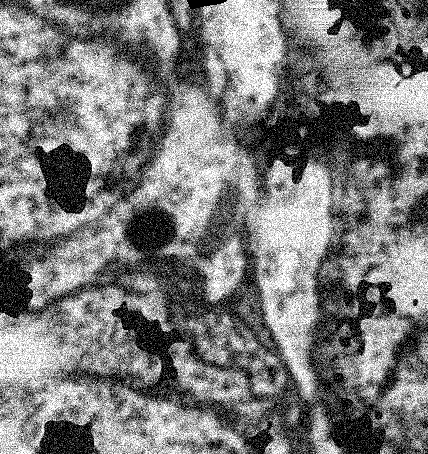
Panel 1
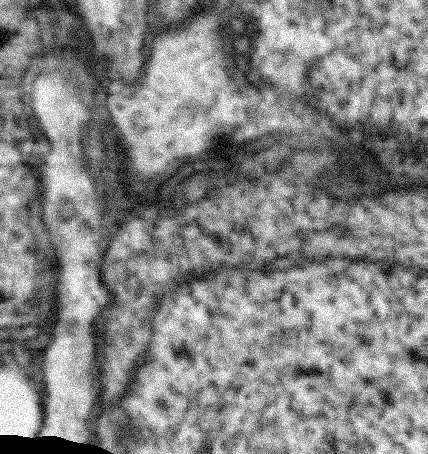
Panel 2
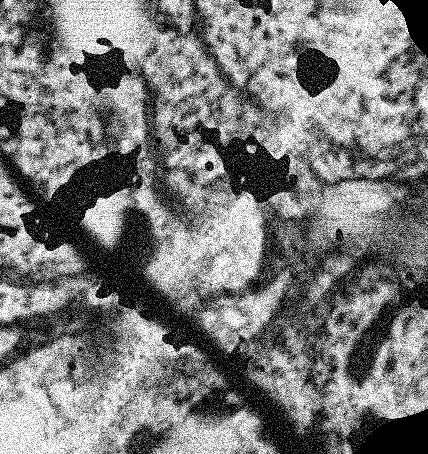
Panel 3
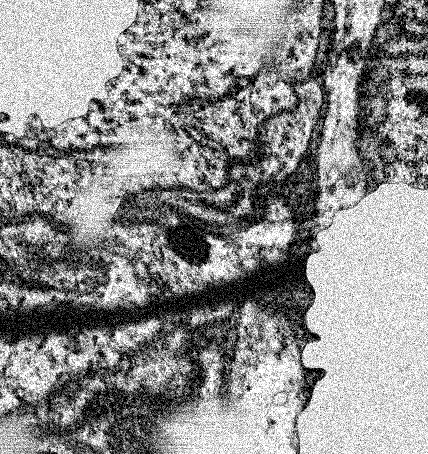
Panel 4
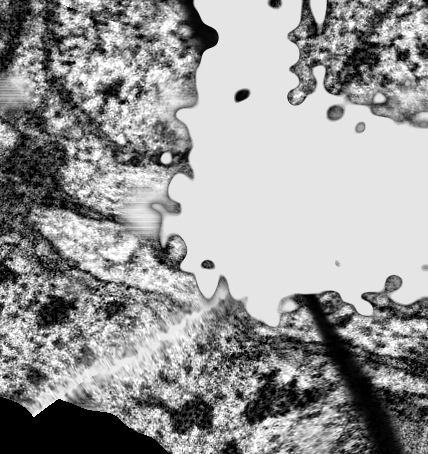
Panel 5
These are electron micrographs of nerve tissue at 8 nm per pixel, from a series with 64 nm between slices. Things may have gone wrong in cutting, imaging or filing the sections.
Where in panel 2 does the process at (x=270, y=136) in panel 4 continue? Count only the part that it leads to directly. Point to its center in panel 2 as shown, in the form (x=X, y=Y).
(x=134, y=236)

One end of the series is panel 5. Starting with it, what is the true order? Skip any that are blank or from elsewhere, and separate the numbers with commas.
5, 3, 1, 4, 2

